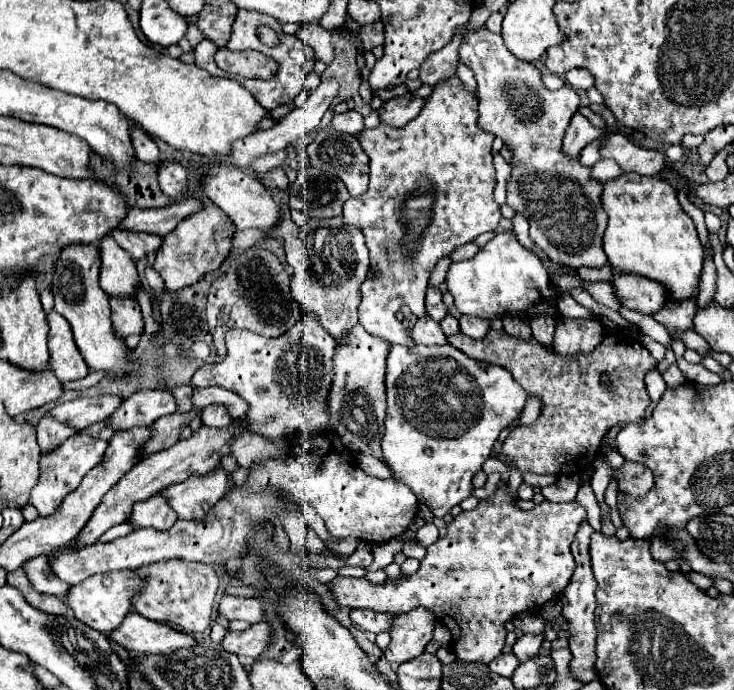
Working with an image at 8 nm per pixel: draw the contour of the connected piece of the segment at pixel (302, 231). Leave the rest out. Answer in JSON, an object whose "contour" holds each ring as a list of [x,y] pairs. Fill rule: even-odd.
{"contour":[[[279,217],[273,235],[284,239],[287,263],[295,269],[291,277],[291,295],[311,313],[331,337],[339,343],[357,325],[357,305],[361,303],[361,283],[369,271],[369,249],[363,233],[341,219],[323,221],[323,227],[297,227],[289,217]]]}

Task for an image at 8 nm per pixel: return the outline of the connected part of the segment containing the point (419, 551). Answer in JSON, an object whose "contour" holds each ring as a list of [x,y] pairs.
{"contour":[[[405,531],[403,535],[401,535],[401,539],[405,539],[405,547],[403,547],[403,553],[407,555],[407,557],[415,557],[415,559],[423,559],[423,555],[425,555],[425,547],[421,547],[421,545],[417,545],[415,541],[413,541],[413,531]]]}

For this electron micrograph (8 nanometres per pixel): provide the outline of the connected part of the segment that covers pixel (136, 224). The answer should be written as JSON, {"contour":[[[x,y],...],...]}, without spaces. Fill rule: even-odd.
{"contour":[[[195,197],[171,203],[169,207],[161,207],[161,209],[137,209],[137,207],[133,207],[133,209],[129,209],[127,217],[119,223],[119,229],[167,235],[183,217],[193,215],[201,209],[203,209],[203,203]]]}

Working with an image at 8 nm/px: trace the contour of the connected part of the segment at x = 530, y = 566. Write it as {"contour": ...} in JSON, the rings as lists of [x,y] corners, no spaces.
{"contour":[[[501,483],[497,493],[491,499],[479,501],[473,511],[461,511],[453,517],[447,525],[447,535],[439,537],[437,543],[427,547],[427,555],[421,561],[417,573],[409,577],[397,577],[393,581],[385,581],[383,587],[369,583],[367,579],[351,579],[351,577],[335,577],[329,587],[333,597],[343,607],[359,607],[359,609],[373,609],[373,611],[389,611],[389,613],[407,613],[415,607],[431,609],[437,619],[449,627],[453,635],[451,649],[455,651],[457,659],[461,661],[479,661],[491,663],[495,657],[501,655],[505,645],[507,631],[503,623],[511,617],[519,615],[521,611],[531,611],[535,605],[543,607],[549,599],[561,595],[563,587],[567,587],[571,579],[571,571],[575,569],[573,555],[569,545],[575,539],[579,523],[587,517],[579,503],[551,503],[543,501],[535,505],[531,511],[521,511],[513,505],[513,497],[507,495],[507,483]]]}

